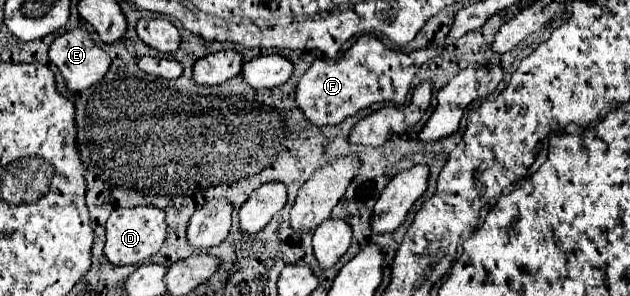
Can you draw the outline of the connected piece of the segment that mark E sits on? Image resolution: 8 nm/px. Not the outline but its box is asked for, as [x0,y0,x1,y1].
[50,27,112,93]

